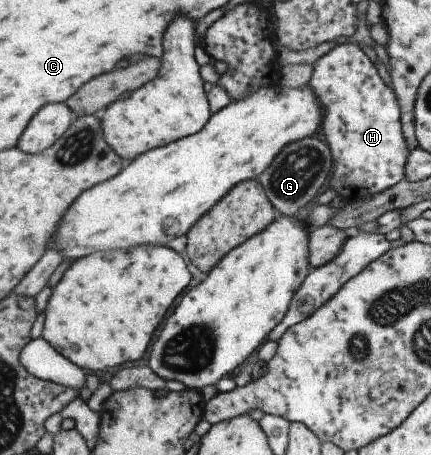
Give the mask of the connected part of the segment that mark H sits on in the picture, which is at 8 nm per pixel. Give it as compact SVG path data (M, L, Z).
M356 43L338 44L312 63L308 87L313 96L316 96L320 111L323 113L320 128L332 158L333 171L329 173L326 189L332 189L347 203L359 202L389 190L389 187L404 180L404 166L410 151L401 130L401 115L396 97L383 83L376 67Z

